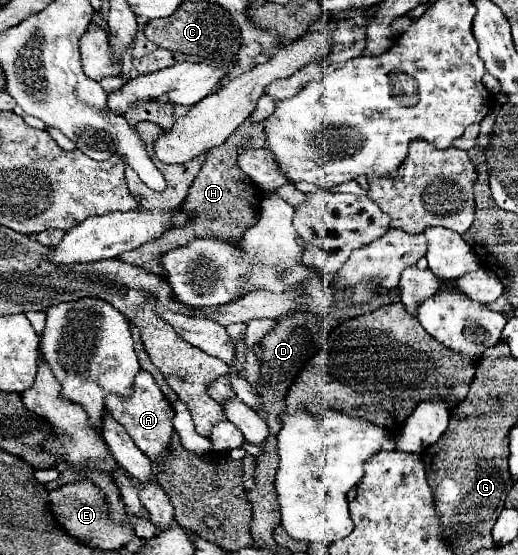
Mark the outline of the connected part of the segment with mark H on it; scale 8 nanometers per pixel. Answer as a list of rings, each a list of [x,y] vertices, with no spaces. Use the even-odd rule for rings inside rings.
[[[247,118],[223,144],[211,148],[207,152],[205,164],[199,170],[197,178],[193,180],[187,198],[181,202],[181,212],[187,216],[185,224],[177,226],[169,226],[159,238],[141,244],[141,248],[123,252],[117,256],[117,260],[145,268],[147,272],[159,274],[159,276],[167,276],[161,258],[163,254],[167,254],[169,250],[175,250],[179,246],[187,246],[189,242],[197,240],[197,238],[223,238],[225,242],[231,244],[239,244],[245,236],[245,232],[259,222],[259,206],[261,200],[265,196],[265,192],[239,168],[237,158],[239,152],[245,148],[265,148],[265,126],[263,122],[253,122],[251,118]]]

